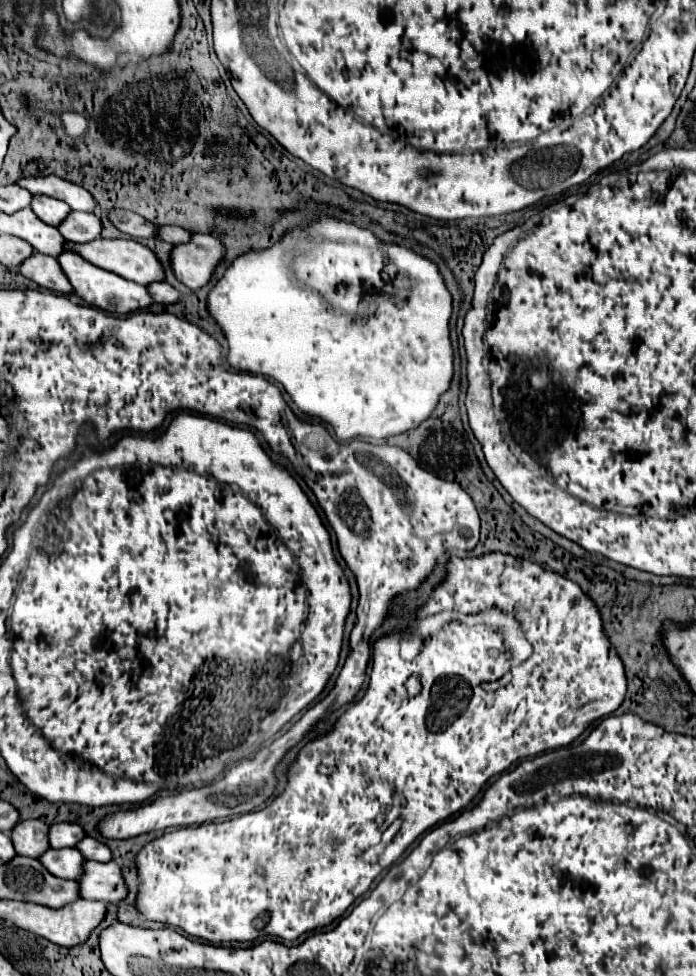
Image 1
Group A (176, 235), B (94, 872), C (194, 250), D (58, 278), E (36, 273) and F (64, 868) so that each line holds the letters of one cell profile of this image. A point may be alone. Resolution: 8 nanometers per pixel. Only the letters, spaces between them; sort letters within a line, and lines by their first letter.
A
B
C
D E
F

